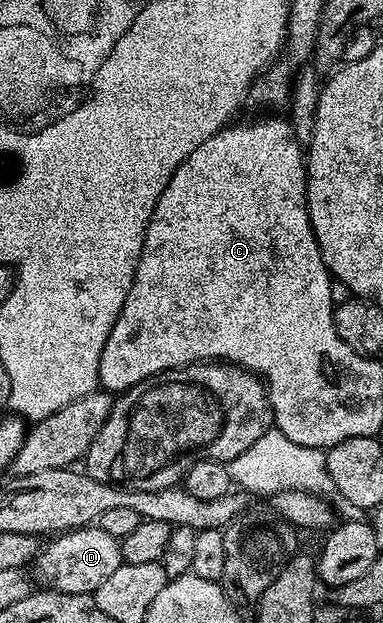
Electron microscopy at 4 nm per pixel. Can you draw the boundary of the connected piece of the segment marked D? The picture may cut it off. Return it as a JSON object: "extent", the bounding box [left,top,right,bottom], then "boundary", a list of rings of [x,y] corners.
{"extent":[35,526,123,594],"boundary":[[[96,526],[74,528],[71,532],[54,535],[42,547],[35,561],[35,569],[41,575],[46,589],[63,594],[91,594],[110,574],[115,574],[123,563],[121,542],[107,530]]]}

